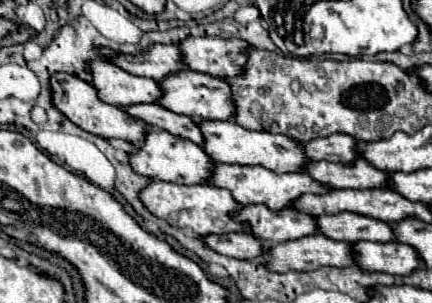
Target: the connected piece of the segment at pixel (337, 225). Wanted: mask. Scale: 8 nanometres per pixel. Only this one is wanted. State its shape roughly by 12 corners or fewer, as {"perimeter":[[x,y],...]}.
{"perimeter":[[356,213],[316,217],[334,241],[392,241],[392,227]]}

